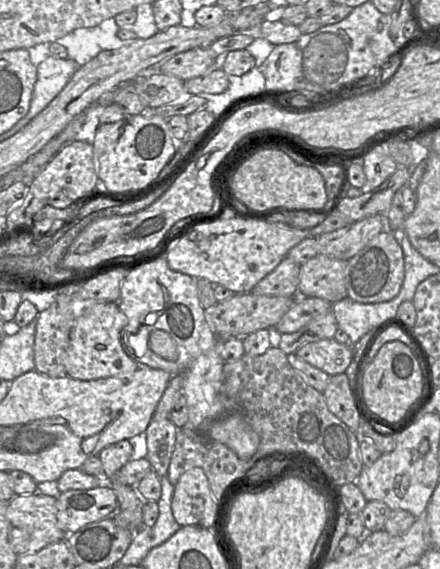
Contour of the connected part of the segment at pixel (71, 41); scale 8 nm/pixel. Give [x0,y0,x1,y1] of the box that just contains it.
[57,18,131,67]

